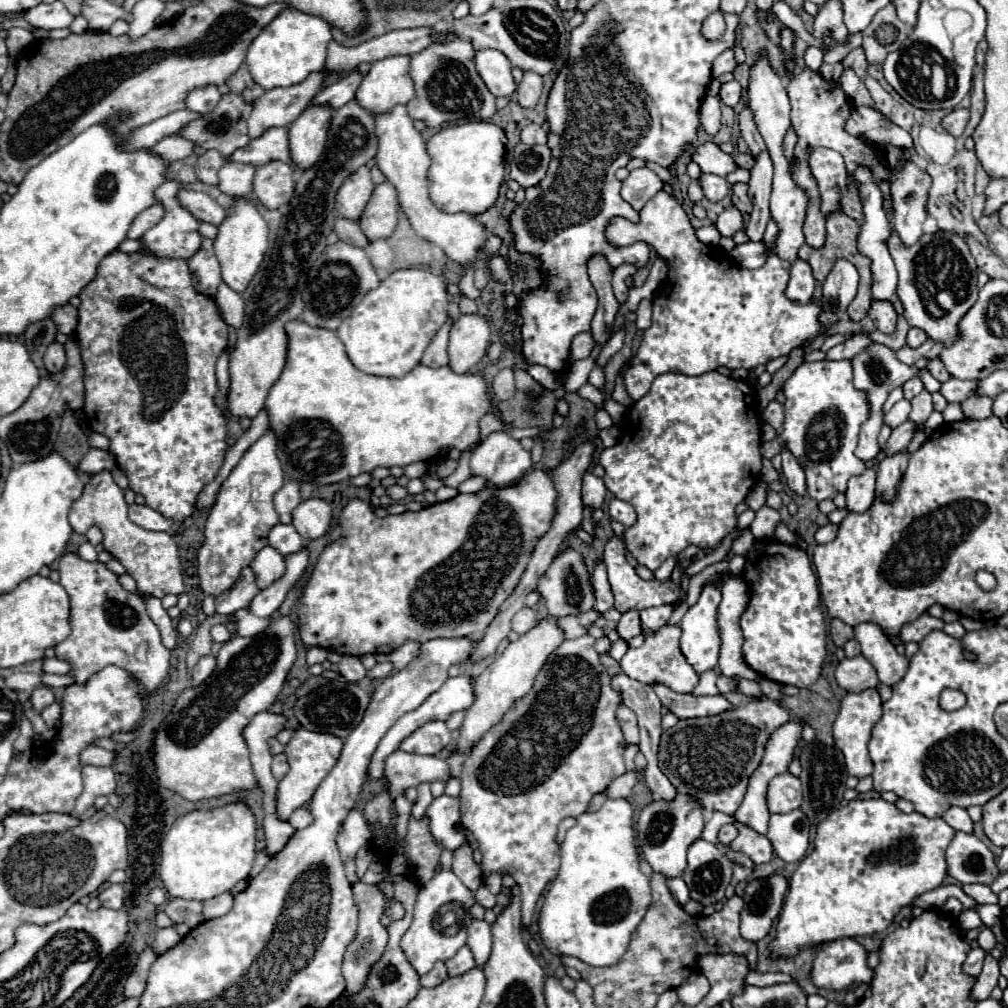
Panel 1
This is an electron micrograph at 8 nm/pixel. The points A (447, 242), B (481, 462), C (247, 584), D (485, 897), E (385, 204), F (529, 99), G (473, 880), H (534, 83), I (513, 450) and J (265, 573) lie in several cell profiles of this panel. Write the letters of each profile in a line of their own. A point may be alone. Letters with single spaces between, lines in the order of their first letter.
A
B I
C
D
E
F H
G
J

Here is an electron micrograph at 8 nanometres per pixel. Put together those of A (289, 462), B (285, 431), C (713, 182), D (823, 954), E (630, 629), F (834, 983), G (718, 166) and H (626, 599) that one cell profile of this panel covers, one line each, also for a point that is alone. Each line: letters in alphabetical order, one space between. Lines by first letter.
A B
C
D F
E
G
H

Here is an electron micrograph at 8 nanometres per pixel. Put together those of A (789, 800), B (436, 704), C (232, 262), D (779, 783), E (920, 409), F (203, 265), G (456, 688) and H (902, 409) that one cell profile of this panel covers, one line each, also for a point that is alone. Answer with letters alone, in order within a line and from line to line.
A D
B G
C
E
F
H

